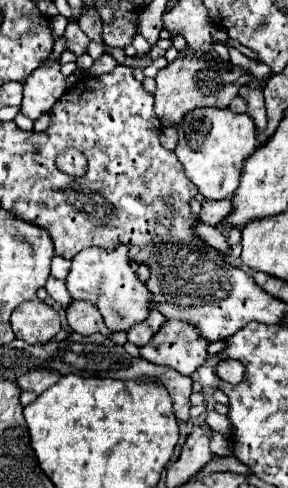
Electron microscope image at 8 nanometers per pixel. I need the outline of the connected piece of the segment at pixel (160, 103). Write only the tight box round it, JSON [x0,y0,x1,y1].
[155,48,255,126]

